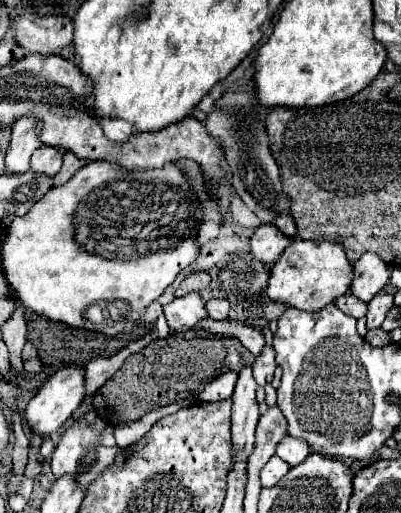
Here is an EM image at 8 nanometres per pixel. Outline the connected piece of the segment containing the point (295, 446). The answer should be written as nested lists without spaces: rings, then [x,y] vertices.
[[[286,436],[280,442],[280,446],[276,448],[276,456],[280,456],[288,466],[296,466],[296,464],[304,462],[310,456],[310,448],[308,448],[306,440]]]

